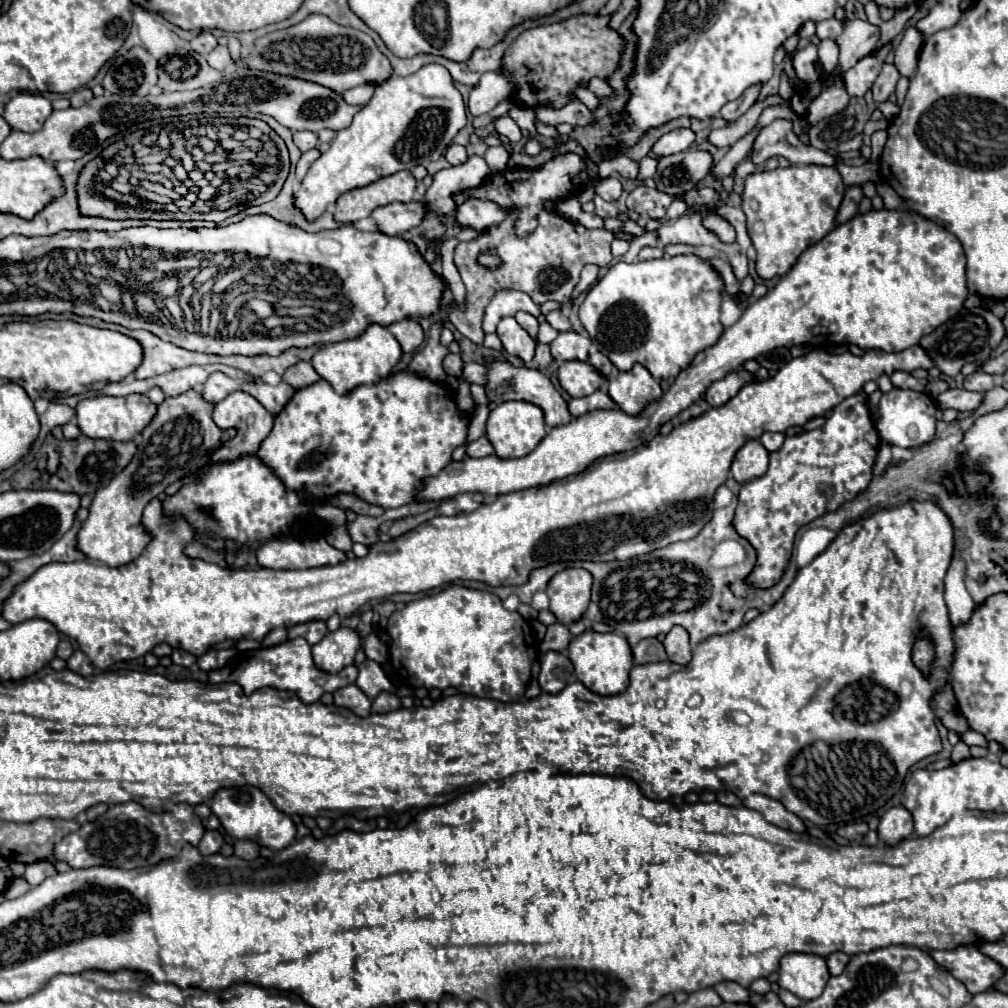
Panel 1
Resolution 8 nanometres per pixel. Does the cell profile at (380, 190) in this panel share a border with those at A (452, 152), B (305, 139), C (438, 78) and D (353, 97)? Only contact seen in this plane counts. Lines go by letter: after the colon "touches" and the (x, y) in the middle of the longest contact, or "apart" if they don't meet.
A: apart
B: apart
C: touches (371, 182)
D: apart

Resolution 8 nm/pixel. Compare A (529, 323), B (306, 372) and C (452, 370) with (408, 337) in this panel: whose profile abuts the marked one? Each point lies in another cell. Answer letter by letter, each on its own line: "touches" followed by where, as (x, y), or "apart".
A: apart
B: apart
C: apart

